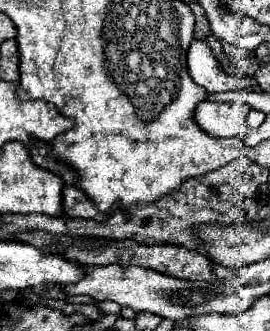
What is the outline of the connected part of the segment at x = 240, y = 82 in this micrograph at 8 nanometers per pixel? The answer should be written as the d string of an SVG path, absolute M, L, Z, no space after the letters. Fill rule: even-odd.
M193 40L187 52L187 70L195 84L203 86L207 92L227 92L247 88L247 76L225 74L221 64L211 52L211 46L205 40Z

